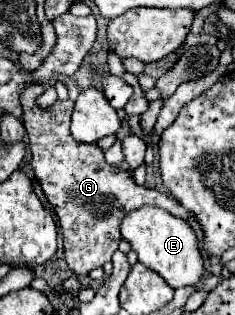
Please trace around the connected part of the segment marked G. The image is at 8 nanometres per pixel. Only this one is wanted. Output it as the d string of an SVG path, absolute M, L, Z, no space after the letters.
M30 83L22 95L24 109L24 129L28 137L28 145L32 151L32 169L34 175L58 215L62 233L64 233L64 257L68 267L76 275L88 275L92 269L102 267L112 259L112 253L118 249L122 239L120 223L122 219L144 205L156 205L164 211L180 217L196 221L196 215L182 207L176 199L160 193L156 189L140 187L122 167L108 165L104 159L104 151L96 143L80 143L70 133L70 115L74 109L74 101L56 101L54 105L42 109L38 97L46 91L42 83Z

